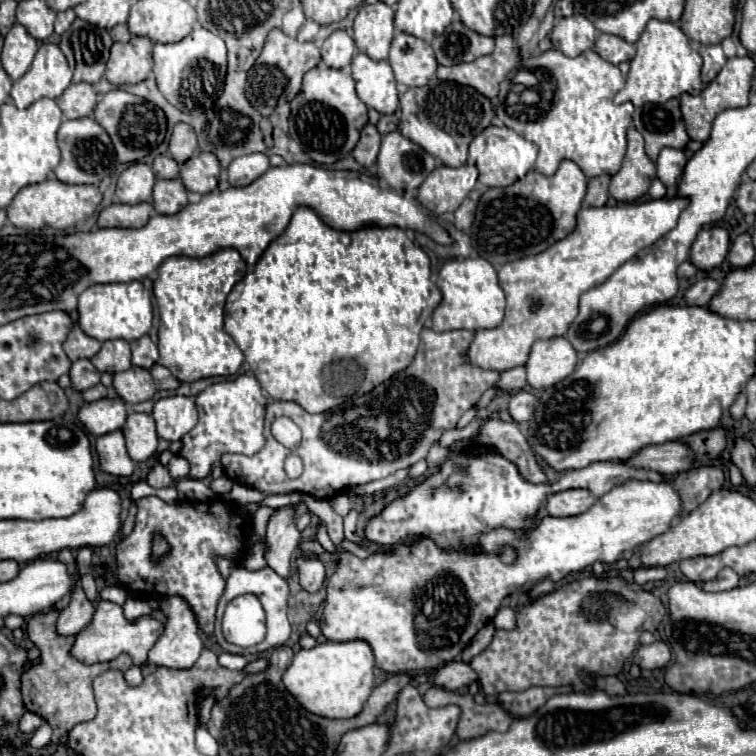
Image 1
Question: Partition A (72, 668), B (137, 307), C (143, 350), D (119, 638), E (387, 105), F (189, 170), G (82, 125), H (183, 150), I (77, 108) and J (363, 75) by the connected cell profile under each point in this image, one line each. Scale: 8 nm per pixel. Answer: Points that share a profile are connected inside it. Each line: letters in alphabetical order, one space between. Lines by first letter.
A
B
C
D
E J
F
G
H
I

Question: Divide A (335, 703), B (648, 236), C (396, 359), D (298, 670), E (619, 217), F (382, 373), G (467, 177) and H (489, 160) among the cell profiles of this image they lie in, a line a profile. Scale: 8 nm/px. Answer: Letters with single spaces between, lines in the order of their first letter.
A D
B E
C F
G
H

